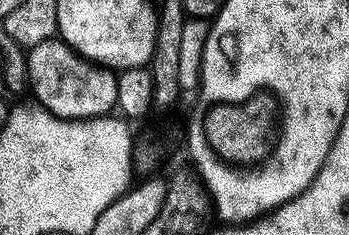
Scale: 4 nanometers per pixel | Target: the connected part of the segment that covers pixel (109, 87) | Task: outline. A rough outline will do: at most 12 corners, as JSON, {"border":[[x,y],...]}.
{"border":[[60,40],[27,55],[35,101],[59,120],[117,107],[118,82]]}

